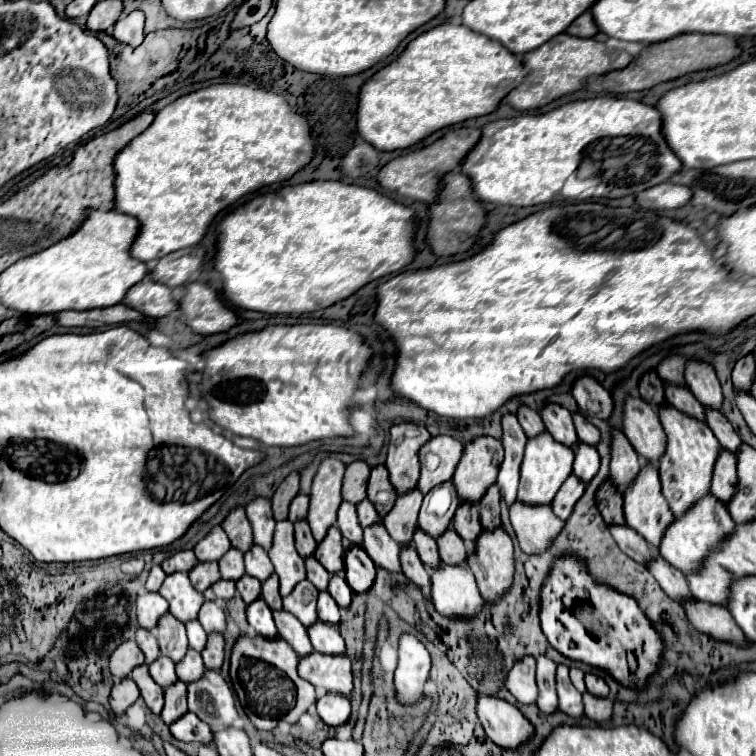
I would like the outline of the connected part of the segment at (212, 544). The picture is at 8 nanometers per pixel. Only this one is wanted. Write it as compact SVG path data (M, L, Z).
M214 526L196 546L194 546L194 554L198 560L220 560L220 556L224 556L224 552L228 552L230 548L230 540L226 536L226 532L220 526Z

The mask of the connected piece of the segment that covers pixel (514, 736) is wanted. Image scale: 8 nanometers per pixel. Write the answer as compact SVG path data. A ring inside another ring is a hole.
M478 692L476 716L486 736L504 748L516 748L522 742L526 742L532 734L532 726L520 714L520 710L498 696L488 696Z

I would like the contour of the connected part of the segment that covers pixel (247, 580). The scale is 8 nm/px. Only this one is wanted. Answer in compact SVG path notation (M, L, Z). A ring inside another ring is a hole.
M244 574L242 578L236 580L236 592L242 596L242 600L246 604L250 604L252 600L256 600L260 596L260 580L256 580L254 576Z

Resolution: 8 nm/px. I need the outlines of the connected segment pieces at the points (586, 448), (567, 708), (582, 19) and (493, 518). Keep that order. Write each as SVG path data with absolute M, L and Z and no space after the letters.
M578 442L574 448L574 474L580 476L580 480L590 482L598 472L598 466L600 466L600 458L596 448L590 444Z
M558 664L556 668L556 690L558 690L558 708L574 718L580 718L584 714L582 694L572 686L568 678L568 666L564 664Z
M584 12L566 28L566 32L572 34L572 36L578 36L578 38L590 38L590 36L594 36L598 32L598 28L596 28L596 24L592 20L592 14Z
M492 484L482 496L482 500L478 502L478 512L480 512L480 520L484 528L496 528L496 524L500 524L498 504L500 504L500 488L498 484Z

